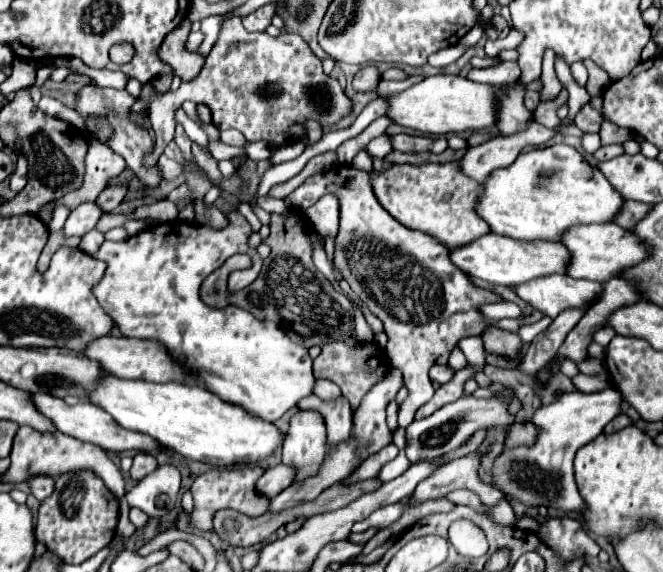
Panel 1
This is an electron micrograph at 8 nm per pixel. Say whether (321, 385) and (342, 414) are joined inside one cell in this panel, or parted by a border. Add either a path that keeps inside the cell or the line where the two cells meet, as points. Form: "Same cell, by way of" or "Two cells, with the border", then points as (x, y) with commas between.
Two cells, with the border (313, 393), (322, 400), (339, 399), (341, 395)

